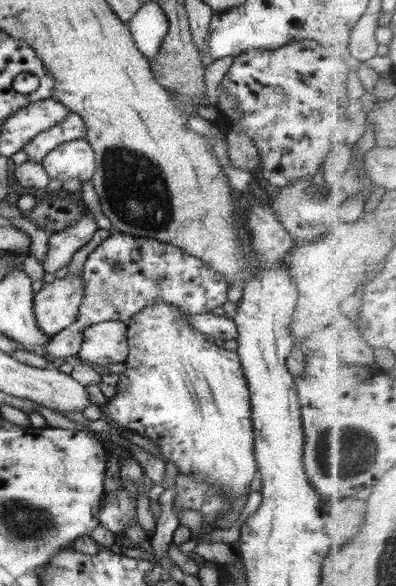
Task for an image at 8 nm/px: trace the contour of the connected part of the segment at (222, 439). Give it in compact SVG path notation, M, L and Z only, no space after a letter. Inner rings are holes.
M159 301L130 318L126 332L129 352L123 363L125 369L115 385L116 395L107 398L100 411L108 423L118 423L156 444L161 459L176 464L182 474L194 474L220 488L226 500L220 513L220 520L224 520L232 512L232 504L242 500L242 496L248 496L248 485L254 480L258 468L253 449L255 431L250 417L250 392L237 353L224 349L221 343L207 342L204 334L187 324L185 316L190 315Z

